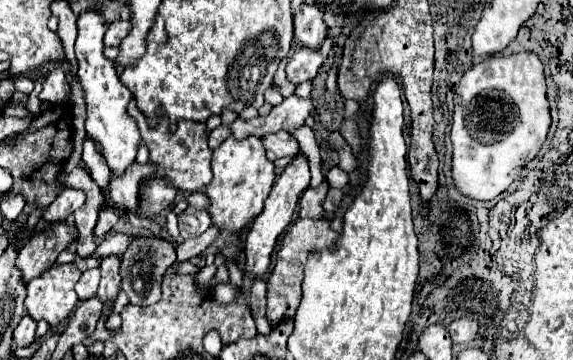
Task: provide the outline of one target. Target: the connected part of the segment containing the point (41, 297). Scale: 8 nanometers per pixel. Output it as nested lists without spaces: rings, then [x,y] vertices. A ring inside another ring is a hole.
[[[52,264],[42,272],[42,276],[32,278],[26,288],[28,296],[24,300],[28,314],[38,322],[46,320],[50,326],[58,326],[64,322],[76,304],[80,302],[74,286],[82,272],[74,264]]]

